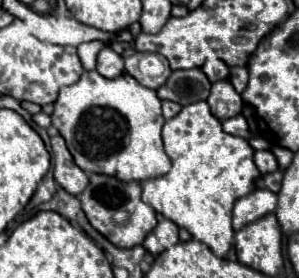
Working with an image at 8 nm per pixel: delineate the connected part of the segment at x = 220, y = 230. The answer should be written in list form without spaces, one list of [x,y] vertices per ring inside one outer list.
[[[198,101],[192,105],[182,107],[182,111],[168,119],[162,127],[162,141],[164,141],[164,151],[172,159],[172,169],[170,173],[148,179],[142,183],[142,201],[148,203],[156,213],[164,215],[178,227],[186,229],[194,239],[200,243],[208,245],[208,249],[224,257],[232,245],[234,239],[234,229],[232,229],[232,205],[236,199],[248,195],[256,187],[256,179],[260,177],[260,171],[254,165],[254,149],[248,145],[246,139],[234,137],[222,131],[222,125],[214,115],[210,113],[210,107],[206,101]]]

